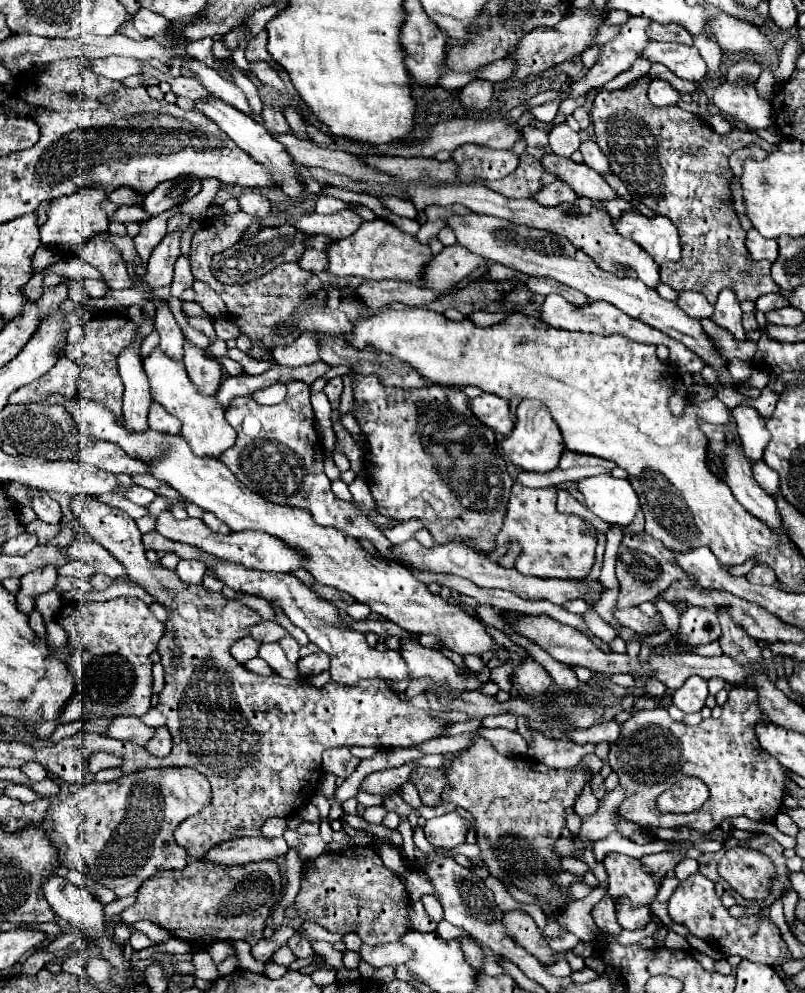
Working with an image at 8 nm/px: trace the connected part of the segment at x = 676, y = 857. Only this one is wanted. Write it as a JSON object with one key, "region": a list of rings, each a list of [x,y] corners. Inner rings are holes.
{"region":[[[661,852],[661,854],[643,856],[643,858],[639,858],[639,862],[641,862],[643,866],[649,866],[649,868],[651,868],[653,878],[663,880],[665,872],[667,872],[667,870],[673,870],[683,858],[685,858],[685,854],[681,854],[681,852]]]}

